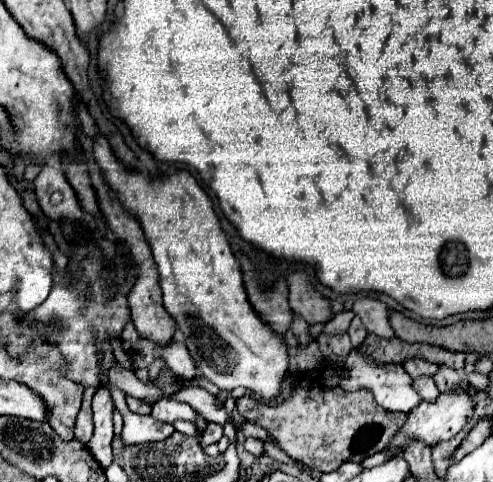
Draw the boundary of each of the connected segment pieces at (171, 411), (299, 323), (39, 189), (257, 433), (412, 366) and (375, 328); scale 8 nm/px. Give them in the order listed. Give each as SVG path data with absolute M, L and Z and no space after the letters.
M170 398L158 400L152 406L152 416L156 420L168 422L168 424L174 424L176 420L188 420L188 422L196 424L196 420L198 420L198 412L192 406L182 404L182 402L176 402L176 400L170 400Z
M294 314L294 318L292 318L292 328L290 328L294 334L296 334L296 338L298 338L298 342L300 344L308 344L312 338L310 338L310 334L308 334L308 322L302 318L302 316L296 316Z
M44 166L44 170L34 180L36 200L42 212L52 220L74 220L82 222L82 212L78 206L78 196L70 182L66 182L66 174L58 168Z
M244 421L242 424L238 425L238 429L243 432L245 437L254 437L263 441L272 441L269 433L257 424Z
M404 360L402 366L404 366L406 372L410 372L412 378L418 378L418 376L422 376L422 374L432 376L432 374L436 372L436 366L434 366L434 364L428 364L426 360Z
M362 296L354 302L352 310L356 316L360 316L360 320L364 322L368 332L382 336L382 338L394 336L394 330L388 324L388 306L382 304L380 300L370 298L370 296Z

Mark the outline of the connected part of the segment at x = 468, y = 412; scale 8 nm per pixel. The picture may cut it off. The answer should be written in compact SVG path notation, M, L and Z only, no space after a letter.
M466 384L466 388L454 388L448 390L444 394L440 394L434 402L422 400L416 408L412 408L412 412L408 412L408 420L402 426L402 430L394 436L394 440L388 446L394 448L402 448L406 444L408 438L418 438L424 440L426 444L434 444L434 442L442 442L442 440L450 440L454 438L472 418L474 414L474 402L472 402L472 388Z

